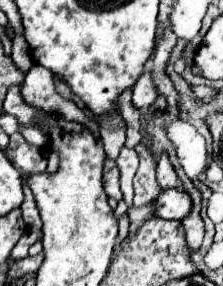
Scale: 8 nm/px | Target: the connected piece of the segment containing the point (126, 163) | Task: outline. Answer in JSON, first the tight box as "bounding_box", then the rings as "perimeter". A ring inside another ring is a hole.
{"bounding_box":[118,148,138,208],"perimeter":[[[122,148],[120,156],[118,156],[118,168],[120,168],[120,190],[124,194],[124,202],[130,208],[132,206],[132,196],[134,196],[134,188],[132,188],[132,178],[134,172],[138,168],[138,154],[132,148]]]}

